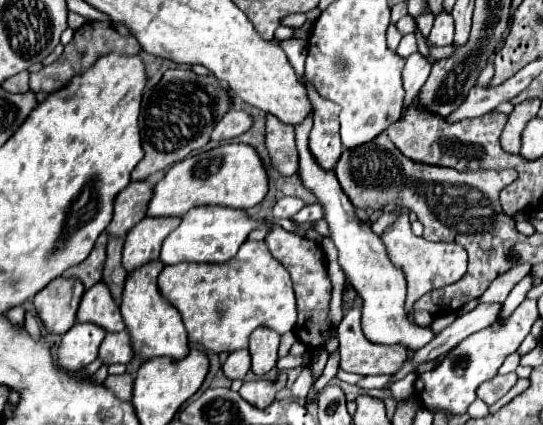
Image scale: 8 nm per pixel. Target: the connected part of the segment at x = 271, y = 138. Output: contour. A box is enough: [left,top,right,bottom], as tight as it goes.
[265,113,297,175]

